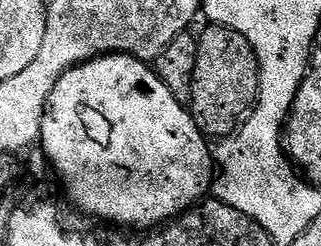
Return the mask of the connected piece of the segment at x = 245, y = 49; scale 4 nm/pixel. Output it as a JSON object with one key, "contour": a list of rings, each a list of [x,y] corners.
{"contour":[[[222,24],[206,29],[205,33],[197,36],[197,57],[187,107],[206,138],[224,138],[237,131],[243,117],[252,109],[257,89],[261,87],[261,73],[257,70],[255,54],[243,34],[234,28],[224,28]]]}

